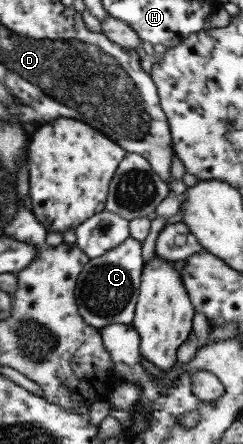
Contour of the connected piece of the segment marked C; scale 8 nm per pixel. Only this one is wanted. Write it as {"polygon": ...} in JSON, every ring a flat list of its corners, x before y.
{"polygon":[[128,237,118,246,107,250,102,256,89,259,90,264,86,264,86,272,82,272,82,276,77,276,77,308,85,323,99,330,107,324,131,323,143,267,140,243]]}

